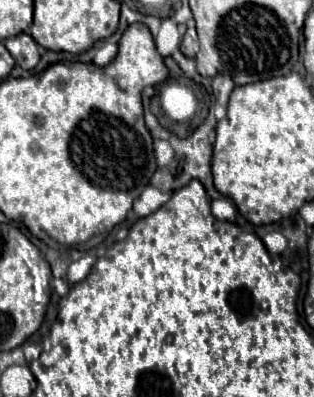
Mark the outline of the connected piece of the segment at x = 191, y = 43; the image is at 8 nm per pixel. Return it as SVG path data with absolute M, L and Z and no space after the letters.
M191 23L187 27L187 33L183 37L183 43L181 43L181 51L187 55L187 57L193 57L199 49L199 41L197 41L197 33L195 33L195 25Z

